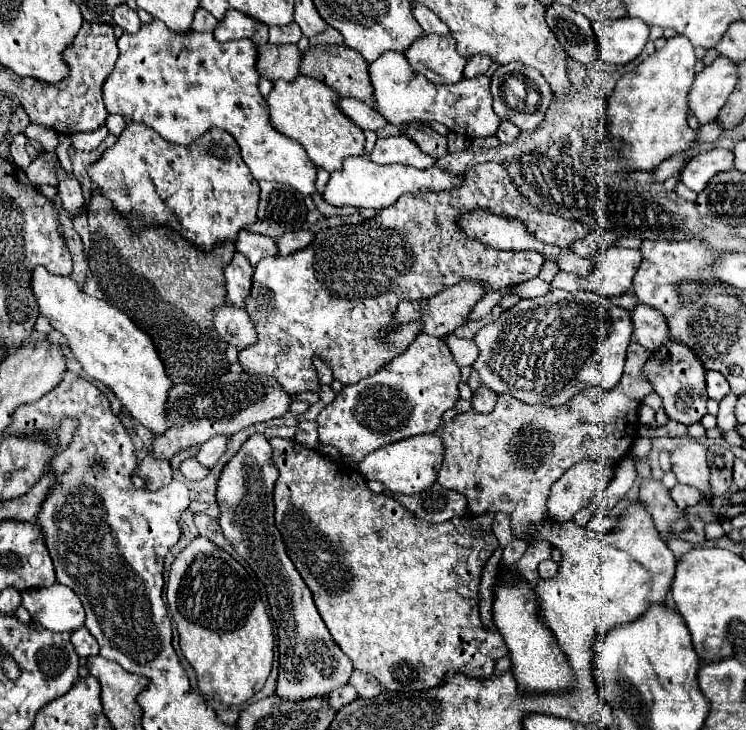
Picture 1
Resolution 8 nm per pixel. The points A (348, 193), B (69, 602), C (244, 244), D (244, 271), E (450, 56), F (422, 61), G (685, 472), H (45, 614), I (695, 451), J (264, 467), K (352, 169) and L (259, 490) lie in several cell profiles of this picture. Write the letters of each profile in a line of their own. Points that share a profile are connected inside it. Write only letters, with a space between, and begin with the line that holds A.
A K
B H
C
D
E F
G I
J L

